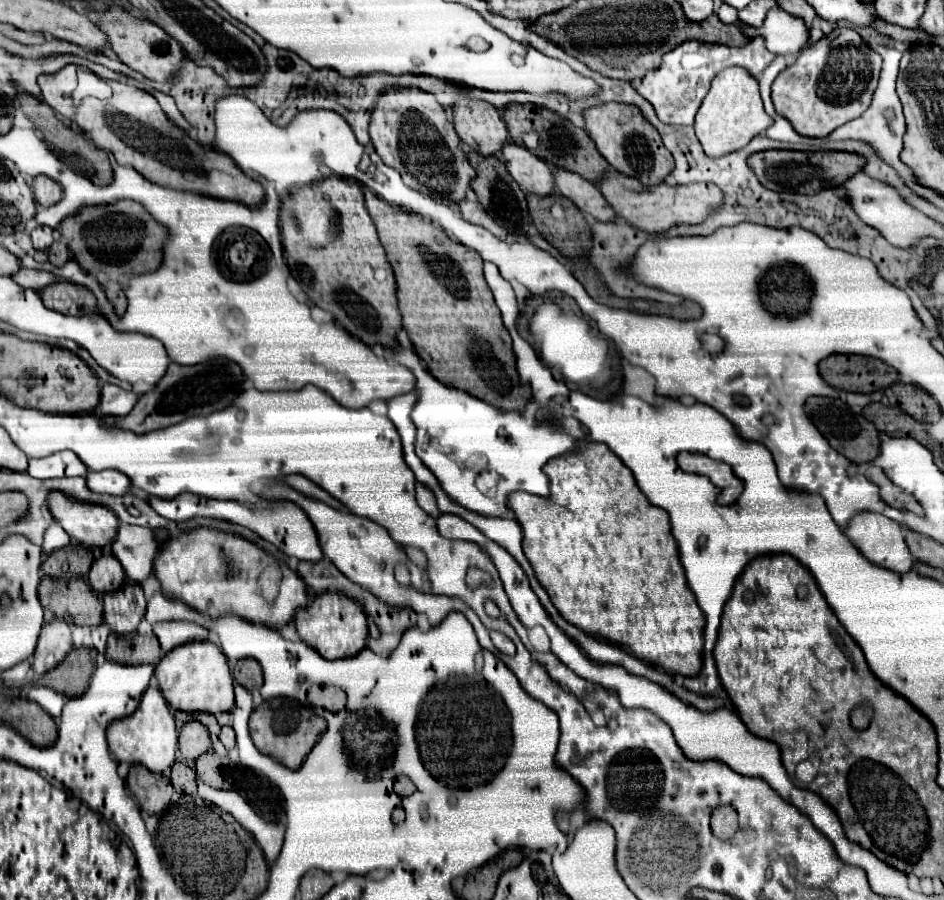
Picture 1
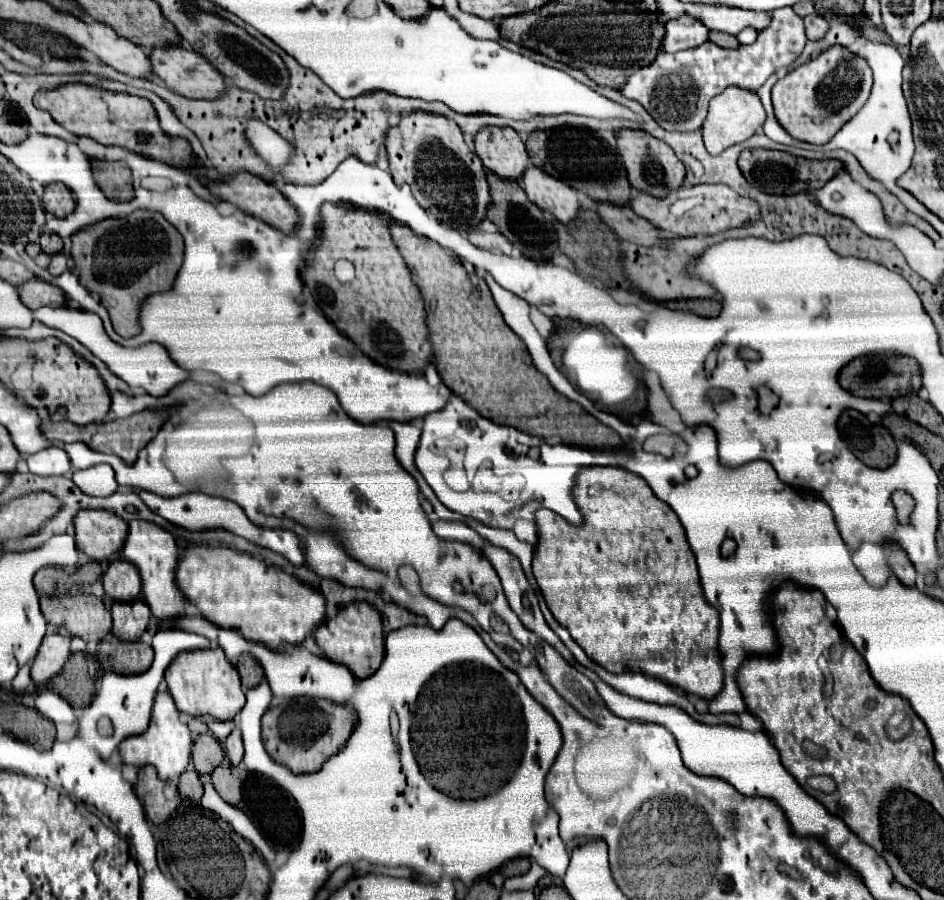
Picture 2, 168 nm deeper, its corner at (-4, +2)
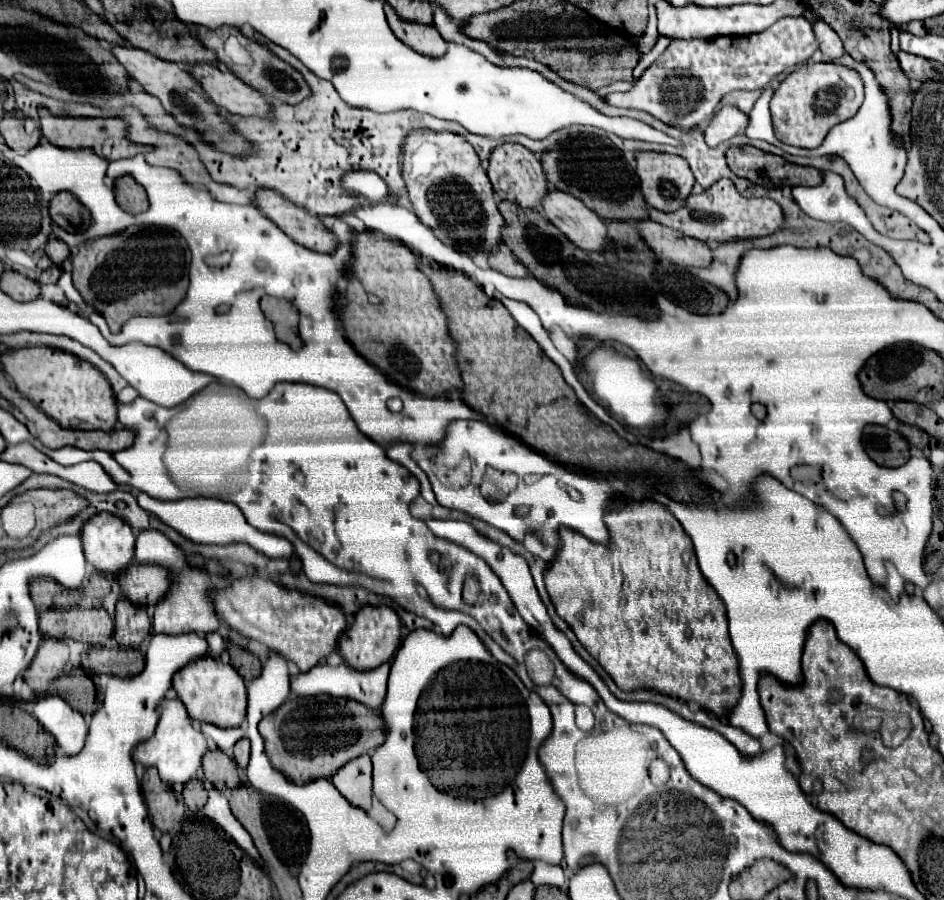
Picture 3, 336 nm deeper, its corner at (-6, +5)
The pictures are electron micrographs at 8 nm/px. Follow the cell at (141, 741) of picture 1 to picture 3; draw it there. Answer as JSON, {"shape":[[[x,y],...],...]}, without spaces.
{"shape":[[[176,698],[176,700],[162,702],[160,722],[156,726],[156,732],[152,734],[152,738],[138,744],[132,756],[134,756],[134,762],[140,762],[144,766],[156,766],[164,782],[184,784],[196,776],[198,768],[202,766],[202,756],[206,754],[206,750],[208,750],[208,744],[204,734],[192,726],[184,704]]]}

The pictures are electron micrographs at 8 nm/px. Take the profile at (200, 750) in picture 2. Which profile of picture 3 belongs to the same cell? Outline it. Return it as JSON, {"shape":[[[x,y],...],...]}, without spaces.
{"shape":[[[208,750],[202,762],[202,768],[204,768],[206,780],[212,782],[216,790],[226,792],[242,784],[236,762],[232,762],[232,758],[228,758],[222,750]]]}

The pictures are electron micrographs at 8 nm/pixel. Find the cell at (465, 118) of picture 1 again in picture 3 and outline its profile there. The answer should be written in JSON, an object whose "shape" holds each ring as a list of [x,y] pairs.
{"shape":[[[502,144],[492,150],[490,164],[488,164],[488,178],[500,200],[514,202],[520,208],[536,210],[542,206],[544,196],[548,194],[548,180],[544,176],[540,158],[520,144]]]}

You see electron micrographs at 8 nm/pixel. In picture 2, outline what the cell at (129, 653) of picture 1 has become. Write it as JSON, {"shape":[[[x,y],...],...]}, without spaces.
{"shape":[[[108,633],[100,641],[100,645],[102,659],[108,665],[108,669],[122,675],[142,673],[154,661],[154,649],[144,641],[120,641],[112,633]]]}

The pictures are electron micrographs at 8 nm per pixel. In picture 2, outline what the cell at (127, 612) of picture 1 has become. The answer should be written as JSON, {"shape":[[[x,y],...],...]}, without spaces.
{"shape":[[[128,601],[112,603],[112,633],[120,641],[138,641],[140,635],[146,631],[148,621],[150,621],[150,607],[142,601]]]}

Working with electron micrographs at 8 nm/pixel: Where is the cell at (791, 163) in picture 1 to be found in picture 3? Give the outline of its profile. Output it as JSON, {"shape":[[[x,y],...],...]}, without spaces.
{"shape":[[[732,146],[726,150],[728,168],[758,186],[782,188],[782,186],[818,186],[822,172],[810,166],[796,166],[784,162],[784,158],[766,154],[754,146]]]}

